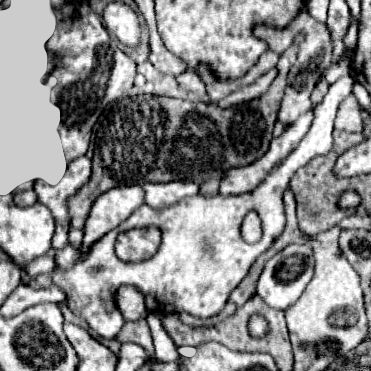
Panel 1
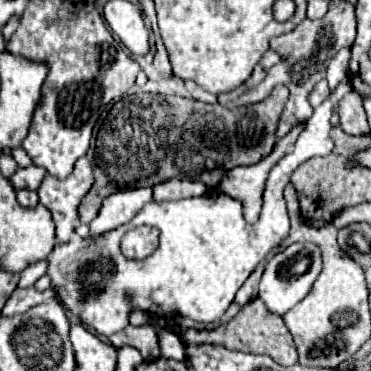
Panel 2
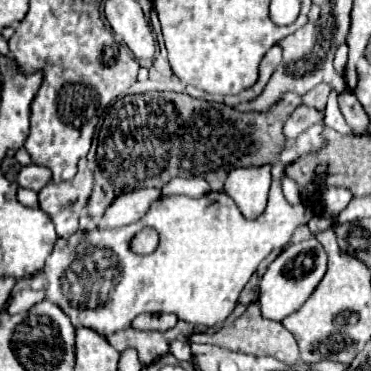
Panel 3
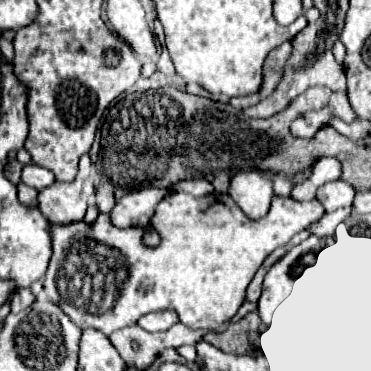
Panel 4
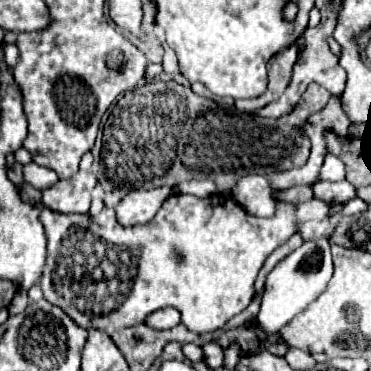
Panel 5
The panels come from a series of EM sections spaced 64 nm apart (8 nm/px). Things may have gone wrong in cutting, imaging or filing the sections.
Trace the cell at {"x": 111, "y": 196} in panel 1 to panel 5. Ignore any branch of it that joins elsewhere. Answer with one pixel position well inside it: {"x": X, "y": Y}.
{"x": 140, "y": 207}

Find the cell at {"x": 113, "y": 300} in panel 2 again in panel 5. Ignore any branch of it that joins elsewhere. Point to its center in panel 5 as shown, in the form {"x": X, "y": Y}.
{"x": 201, "y": 256}

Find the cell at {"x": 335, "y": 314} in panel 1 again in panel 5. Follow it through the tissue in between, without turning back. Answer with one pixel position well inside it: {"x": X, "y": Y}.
{"x": 350, "y": 320}

